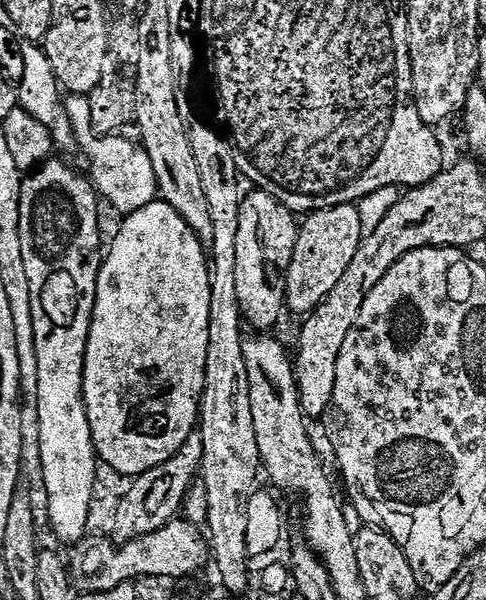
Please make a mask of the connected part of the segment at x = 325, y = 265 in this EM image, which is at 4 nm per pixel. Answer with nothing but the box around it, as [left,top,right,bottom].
[286,205,363,316]

